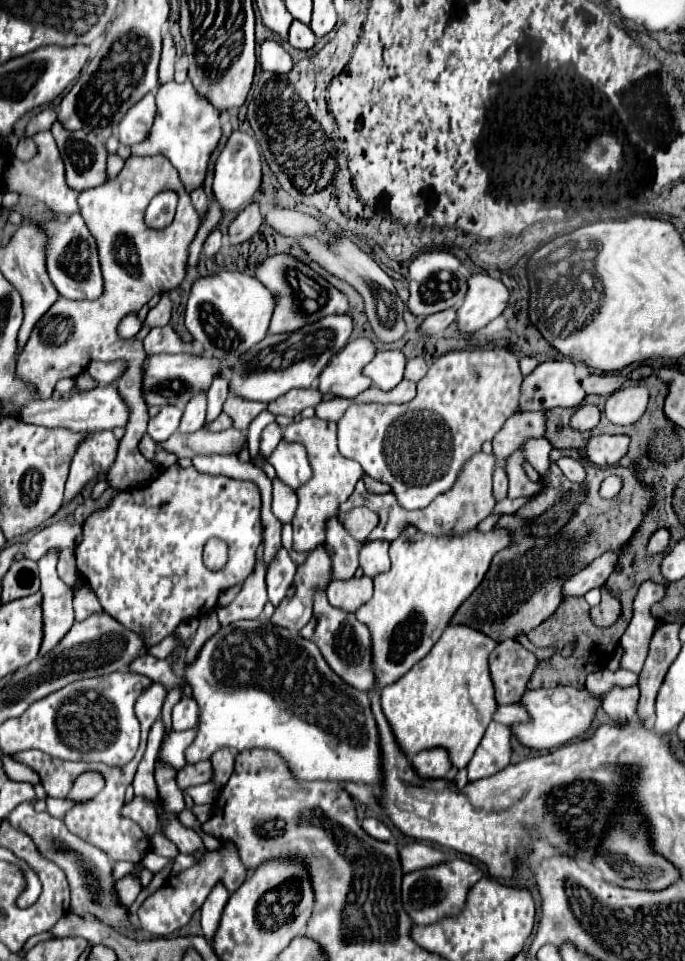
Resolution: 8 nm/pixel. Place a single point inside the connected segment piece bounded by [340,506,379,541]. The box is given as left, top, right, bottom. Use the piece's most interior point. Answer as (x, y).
(361, 520)

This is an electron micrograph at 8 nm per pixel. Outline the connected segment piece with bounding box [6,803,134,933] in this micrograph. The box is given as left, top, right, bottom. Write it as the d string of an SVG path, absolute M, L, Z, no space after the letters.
M20 803L14 811L10 811L6 821L18 827L18 831L24 831L26 835L30 835L36 847L40 849L40 853L46 859L54 861L66 873L70 891L72 891L70 911L74 911L76 915L90 913L98 917L102 923L110 927L118 927L124 933L134 931L132 923L128 921L128 909L120 907L112 895L112 861L104 851L90 847L90 843L84 843L82 839L78 839L78 835L70 833L62 819L54 819L48 813L36 813L34 803Z

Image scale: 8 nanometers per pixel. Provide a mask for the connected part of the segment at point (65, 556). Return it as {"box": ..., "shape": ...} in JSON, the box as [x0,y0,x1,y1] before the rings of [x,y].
{"box":[57,549,78,585],"shape":[[[62,549],[57,566],[62,576],[64,575],[64,583],[74,585],[78,579],[78,571],[76,571],[76,558],[72,549]]]}

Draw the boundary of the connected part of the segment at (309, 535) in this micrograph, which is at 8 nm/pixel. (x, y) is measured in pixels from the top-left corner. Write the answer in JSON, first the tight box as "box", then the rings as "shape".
{"box":[284,417,364,551],"shape":[[[318,417],[300,419],[290,423],[284,429],[284,439],[288,443],[302,443],[308,451],[308,461],[312,467],[312,479],[296,491],[298,495],[298,511],[292,521],[294,527],[294,549],[296,551],[312,551],[318,543],[322,545],[326,539],[326,523],[332,517],[338,517],[340,503],[348,501],[354,491],[356,481],[364,475],[362,467],[356,461],[350,461],[340,455],[336,447],[336,423],[322,421]]]}

